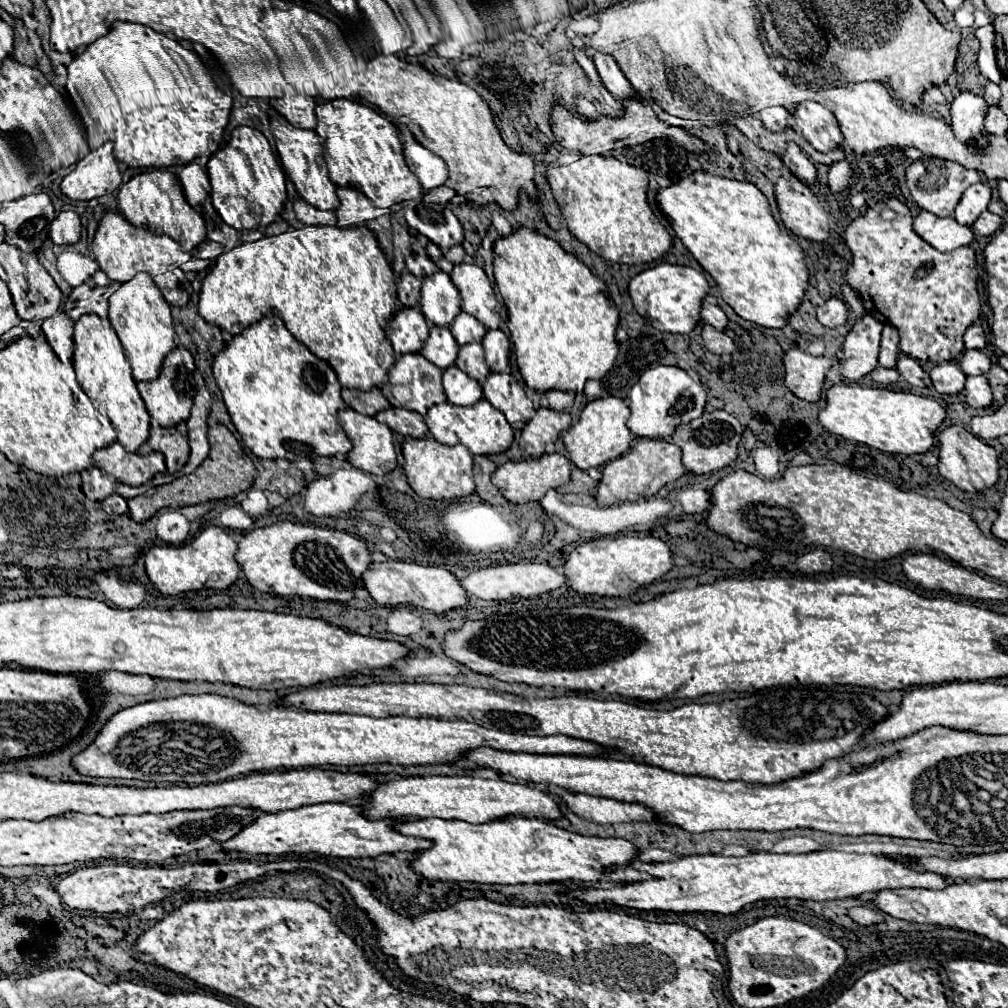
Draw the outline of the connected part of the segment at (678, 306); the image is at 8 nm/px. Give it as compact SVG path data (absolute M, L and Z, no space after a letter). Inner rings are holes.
M669 262L647 268L629 282L629 296L633 300L635 310L657 330L675 332L675 334L689 334L695 328L695 324L701 318L699 310L707 290L709 284L701 272L689 266L679 266Z

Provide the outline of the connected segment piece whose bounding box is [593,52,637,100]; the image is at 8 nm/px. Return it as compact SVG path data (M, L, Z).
M595 52L595 54L593 54L593 62L595 62L595 66L597 66L597 72L599 72L599 78L601 78L603 86L605 86L611 94L615 94L615 96L621 98L621 100L637 94L637 92L633 90L633 86L629 84L629 80L627 80L627 78L623 76L623 72L619 70L617 62L613 60L613 56L603 54L603 52Z

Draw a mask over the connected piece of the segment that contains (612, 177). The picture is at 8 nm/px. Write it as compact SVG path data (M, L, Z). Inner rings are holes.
M581 156L573 164L549 168L547 182L565 216L571 234L597 256L615 264L649 264L669 252L671 234L663 228L663 224L657 220L657 216L647 204L647 174L641 168L623 164L614 157Z

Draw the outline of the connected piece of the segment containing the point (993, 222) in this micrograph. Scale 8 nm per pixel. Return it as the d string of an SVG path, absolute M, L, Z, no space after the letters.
M983 212L973 224L971 224L971 230L975 236L993 236L999 228L1003 226L1003 218L1001 216L995 216L991 212Z

